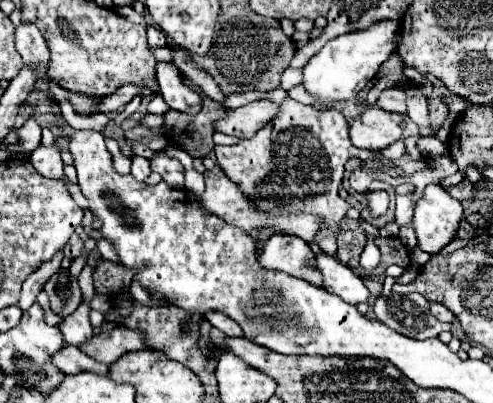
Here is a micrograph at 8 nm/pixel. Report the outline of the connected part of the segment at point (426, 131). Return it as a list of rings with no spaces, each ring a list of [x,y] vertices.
[[[410,88],[408,90],[408,116],[420,126],[422,136],[432,136],[432,130],[428,128],[428,100],[426,96],[420,92],[420,88]]]

